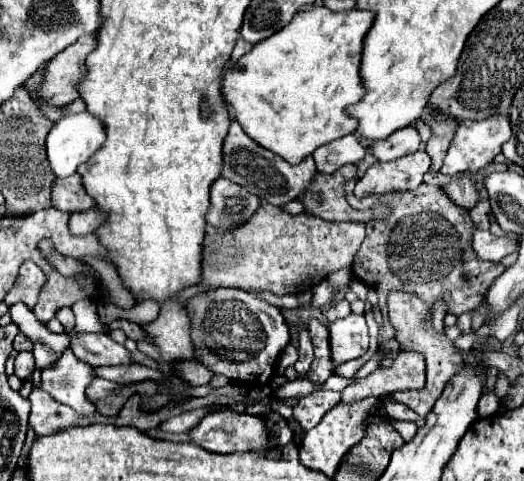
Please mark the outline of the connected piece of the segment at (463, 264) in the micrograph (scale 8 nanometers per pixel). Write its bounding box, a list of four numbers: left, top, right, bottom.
[347,184,505,346]

